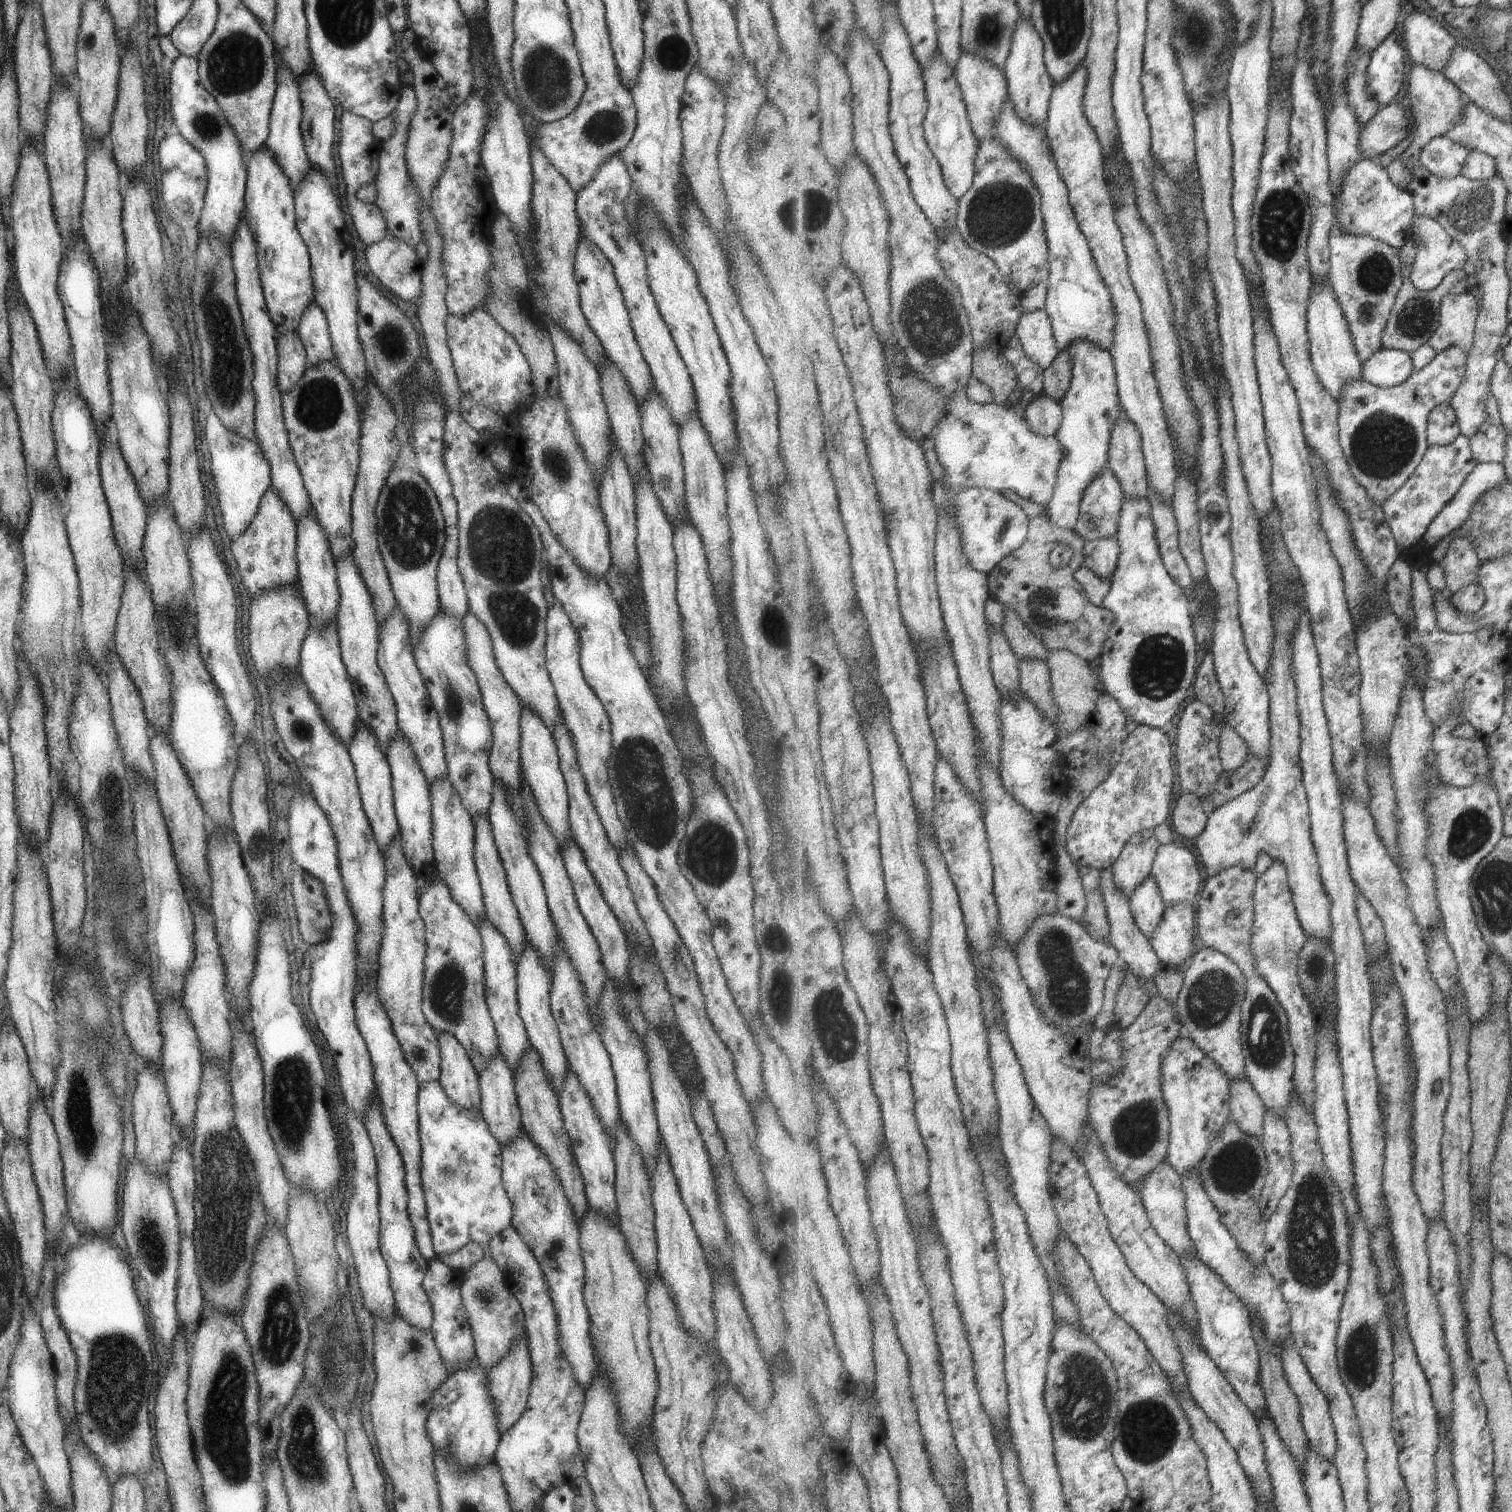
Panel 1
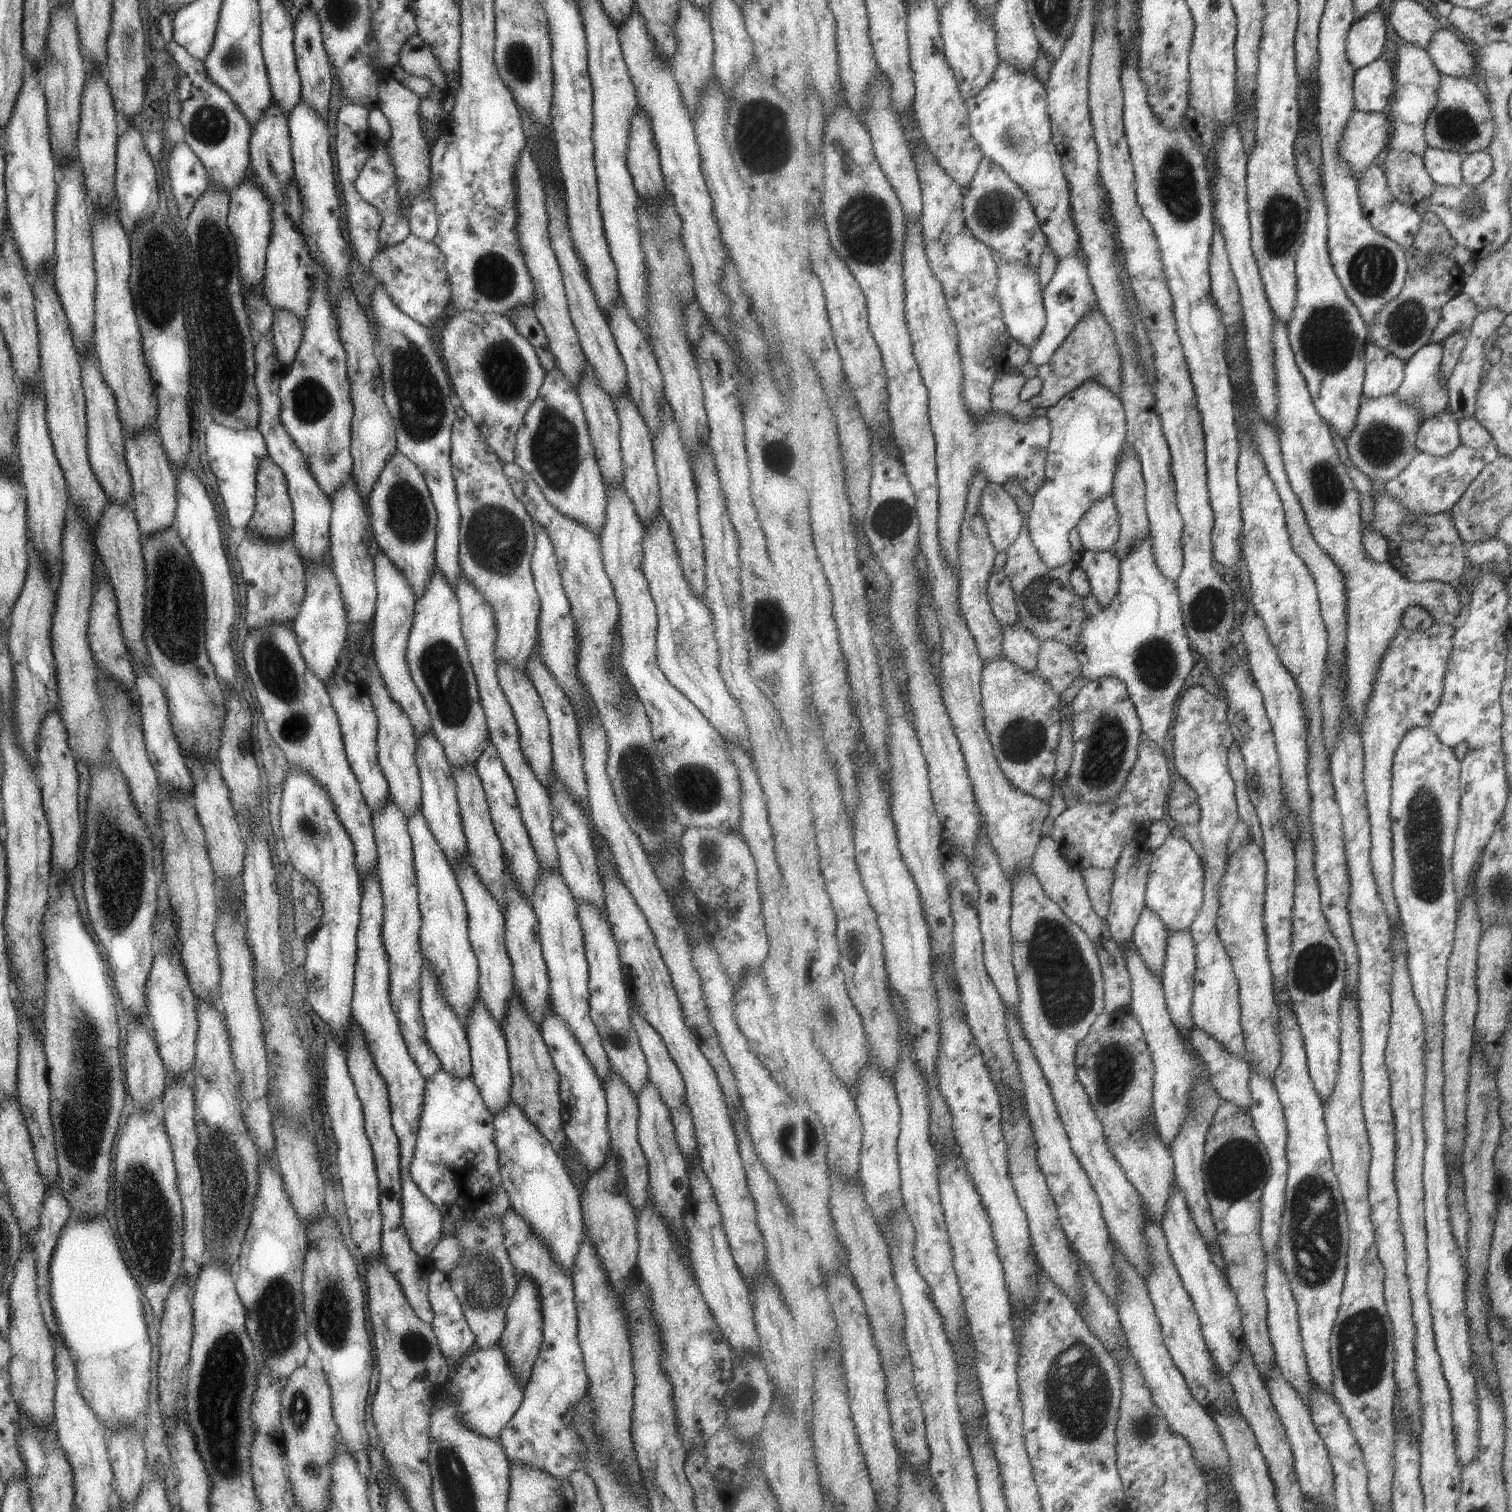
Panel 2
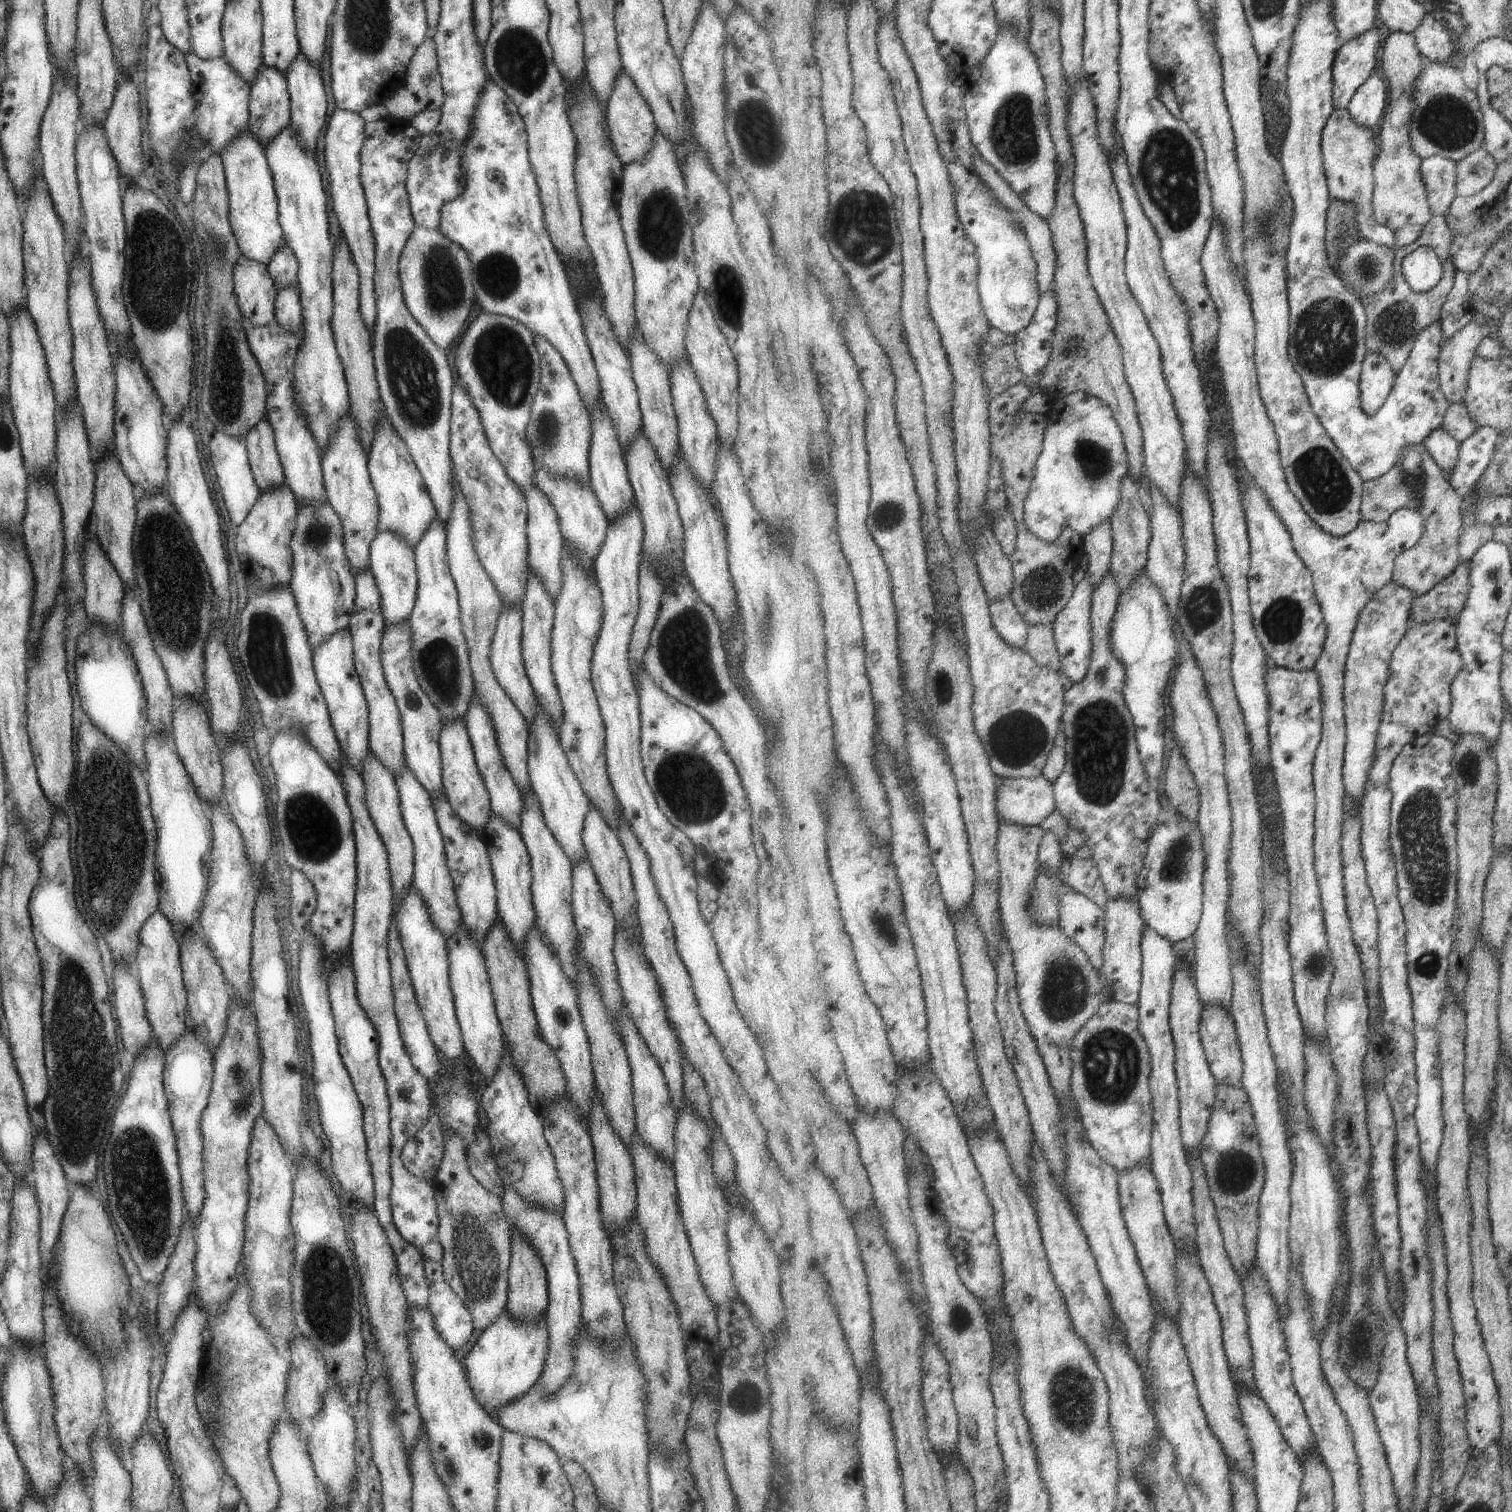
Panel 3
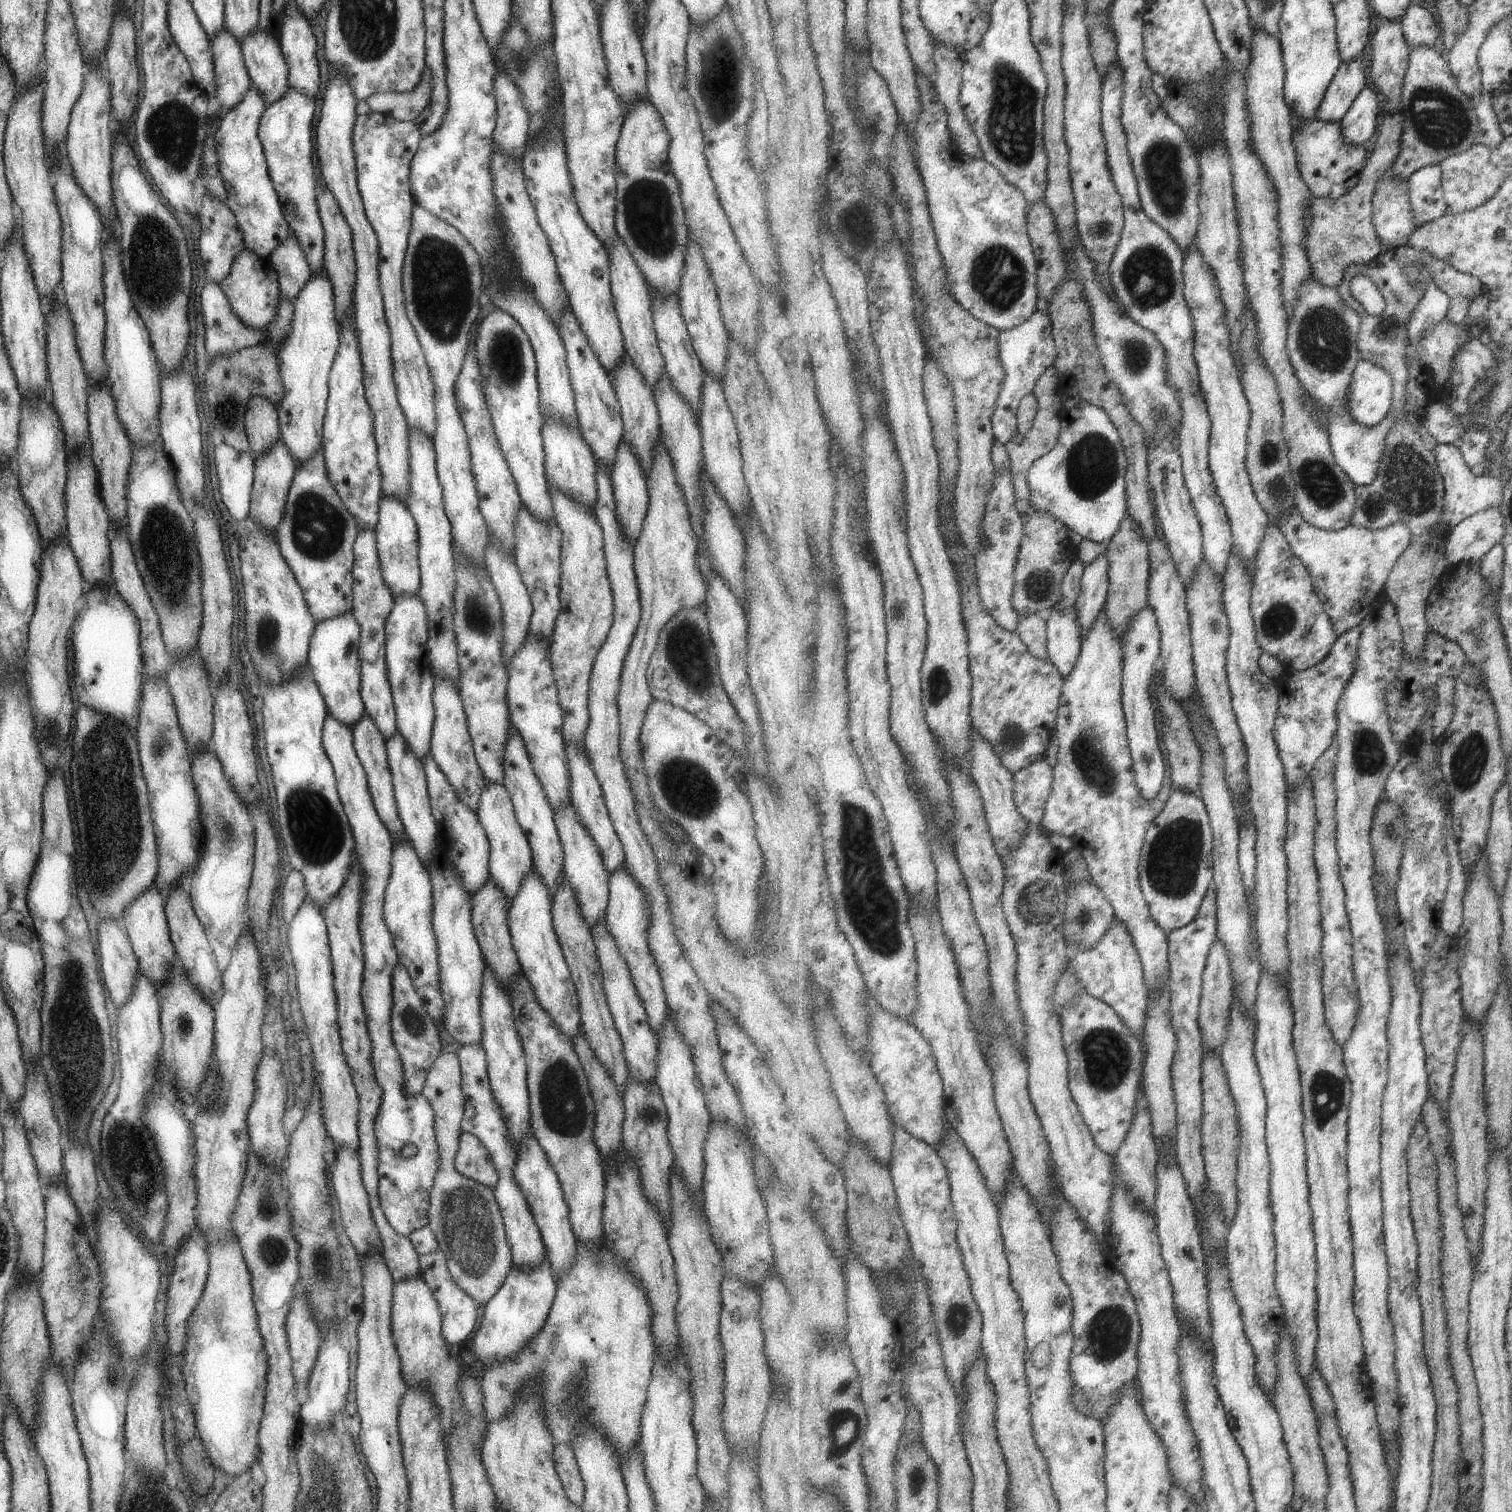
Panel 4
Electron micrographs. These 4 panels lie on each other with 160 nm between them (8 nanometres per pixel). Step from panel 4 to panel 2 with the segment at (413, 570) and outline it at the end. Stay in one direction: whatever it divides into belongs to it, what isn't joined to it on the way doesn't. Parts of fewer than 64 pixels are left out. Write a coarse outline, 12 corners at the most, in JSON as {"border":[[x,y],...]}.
{"border":[[378,548],[369,654],[415,738],[431,719],[405,660],[414,594]]}

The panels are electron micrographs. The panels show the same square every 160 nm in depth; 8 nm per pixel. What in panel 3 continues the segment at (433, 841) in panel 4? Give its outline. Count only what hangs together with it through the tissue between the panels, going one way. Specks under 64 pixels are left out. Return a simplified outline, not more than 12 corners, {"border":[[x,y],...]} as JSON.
{"border":[[394,778],[412,842],[412,886],[447,940],[461,924],[429,793]]}

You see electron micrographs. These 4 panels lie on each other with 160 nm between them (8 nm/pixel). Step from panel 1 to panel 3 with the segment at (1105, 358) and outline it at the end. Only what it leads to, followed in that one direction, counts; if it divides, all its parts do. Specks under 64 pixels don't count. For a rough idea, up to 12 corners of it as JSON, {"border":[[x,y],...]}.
{"border":[[1112,408],[1047,412],[1026,524],[1055,542],[1109,521],[1130,472]]}

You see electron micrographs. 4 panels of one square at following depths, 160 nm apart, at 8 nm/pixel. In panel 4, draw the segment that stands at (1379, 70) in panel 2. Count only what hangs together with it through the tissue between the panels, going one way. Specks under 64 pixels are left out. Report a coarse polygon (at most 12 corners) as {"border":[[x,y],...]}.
{"border":[[1365,87],[1341,120],[1346,143],[1375,136],[1382,97]]}

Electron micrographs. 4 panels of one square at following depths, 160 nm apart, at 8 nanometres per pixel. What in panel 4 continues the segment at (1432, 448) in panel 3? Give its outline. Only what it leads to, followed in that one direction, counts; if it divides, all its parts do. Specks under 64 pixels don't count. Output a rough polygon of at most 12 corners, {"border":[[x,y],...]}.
{"border":[[1458,444],[1433,452],[1446,486],[1444,535],[1500,510],[1506,482],[1475,476]]}

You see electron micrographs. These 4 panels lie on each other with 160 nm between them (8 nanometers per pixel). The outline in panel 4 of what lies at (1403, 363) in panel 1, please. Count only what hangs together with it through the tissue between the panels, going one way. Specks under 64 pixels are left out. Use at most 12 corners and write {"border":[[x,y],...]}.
{"border":[[1361,359],[1350,413],[1377,426],[1392,409],[1390,374]]}

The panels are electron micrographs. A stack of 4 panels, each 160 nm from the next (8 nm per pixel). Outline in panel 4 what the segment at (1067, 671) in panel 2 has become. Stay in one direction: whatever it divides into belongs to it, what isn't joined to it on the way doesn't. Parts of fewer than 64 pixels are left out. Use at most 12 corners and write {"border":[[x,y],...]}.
{"border":[[1021,618],[1016,633],[1029,652],[1047,660],[1048,621]]}

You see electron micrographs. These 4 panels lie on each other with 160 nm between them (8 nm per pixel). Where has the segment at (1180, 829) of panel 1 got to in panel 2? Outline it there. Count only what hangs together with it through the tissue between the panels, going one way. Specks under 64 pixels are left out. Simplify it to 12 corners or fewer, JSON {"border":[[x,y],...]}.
{"border":[[1175,773],[1168,814],[1181,826],[1202,817],[1197,791]]}

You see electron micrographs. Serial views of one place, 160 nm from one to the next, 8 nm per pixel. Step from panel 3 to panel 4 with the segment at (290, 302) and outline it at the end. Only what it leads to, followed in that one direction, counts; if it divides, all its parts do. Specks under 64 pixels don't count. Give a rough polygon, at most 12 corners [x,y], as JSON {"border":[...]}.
{"border":[[296,237],[268,256],[279,298],[294,302],[310,278]]}

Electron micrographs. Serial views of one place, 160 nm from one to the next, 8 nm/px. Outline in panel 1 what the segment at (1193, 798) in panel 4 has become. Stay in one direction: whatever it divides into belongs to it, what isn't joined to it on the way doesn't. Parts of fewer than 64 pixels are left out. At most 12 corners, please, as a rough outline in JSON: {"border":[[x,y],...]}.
{"border":[[1162,845],[1152,867],[1166,906],[1191,904],[1201,888],[1195,856]]}

